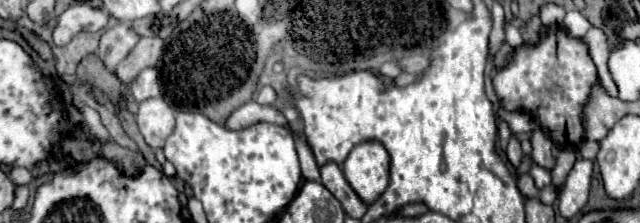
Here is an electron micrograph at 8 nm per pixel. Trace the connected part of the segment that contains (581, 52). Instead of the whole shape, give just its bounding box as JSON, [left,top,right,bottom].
[492,26,598,150]

